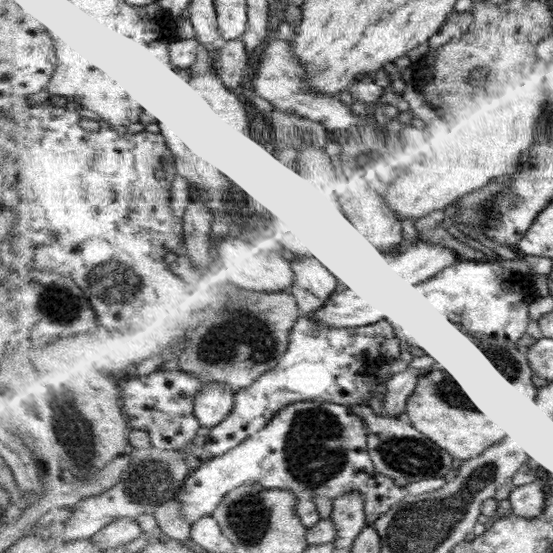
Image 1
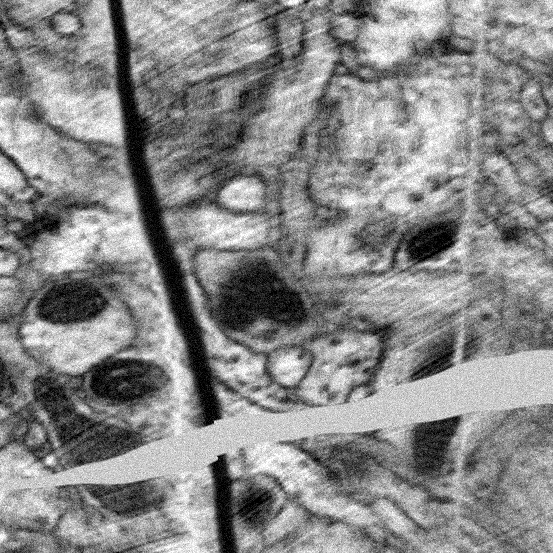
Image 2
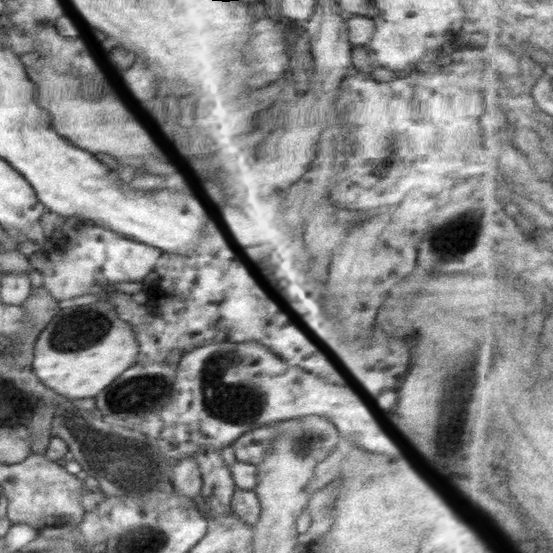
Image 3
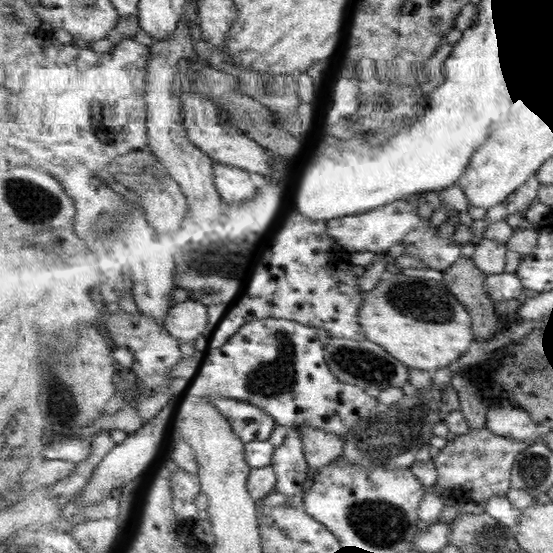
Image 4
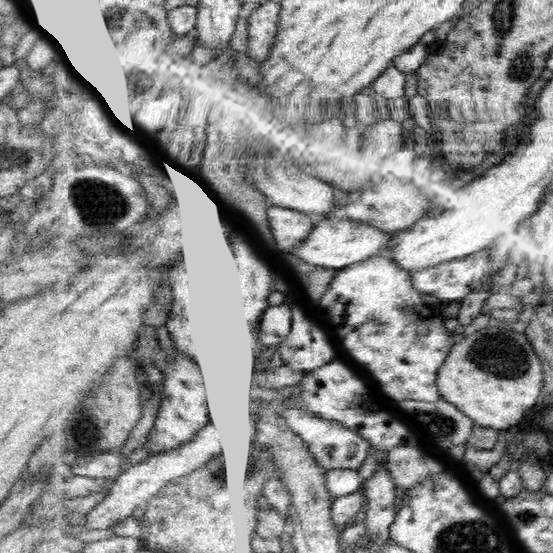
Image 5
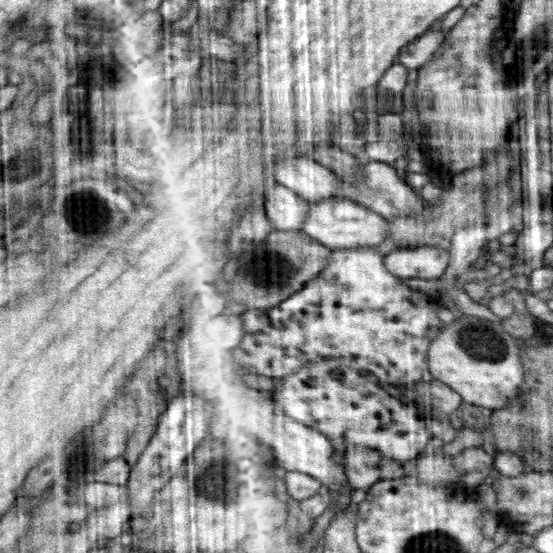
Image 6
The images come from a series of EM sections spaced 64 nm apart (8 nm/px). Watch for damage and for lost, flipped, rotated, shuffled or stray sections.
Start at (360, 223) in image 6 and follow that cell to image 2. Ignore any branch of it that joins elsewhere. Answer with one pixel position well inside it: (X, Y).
(208, 225)

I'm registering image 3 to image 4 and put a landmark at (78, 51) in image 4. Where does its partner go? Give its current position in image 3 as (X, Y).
(410, 80)

